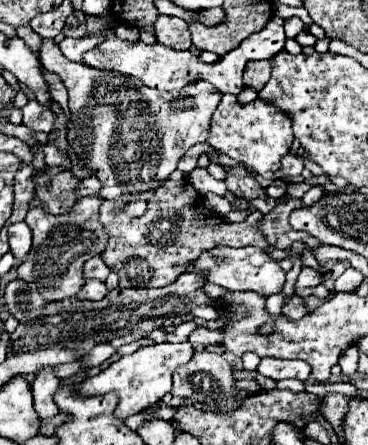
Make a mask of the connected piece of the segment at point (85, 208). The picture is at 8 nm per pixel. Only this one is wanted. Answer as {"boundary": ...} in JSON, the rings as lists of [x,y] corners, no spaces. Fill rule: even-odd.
{"boundary":[[[96,196],[80,198],[66,214],[50,214],[44,210],[44,206],[36,204],[28,210],[26,224],[32,228],[32,250],[28,252],[28,258],[16,268],[16,276],[24,282],[38,288],[44,300],[58,302],[64,298],[70,298],[80,290],[84,284],[82,266],[92,254],[102,254],[106,246],[106,234],[102,230],[102,224],[98,222],[98,208],[102,200]]]}

